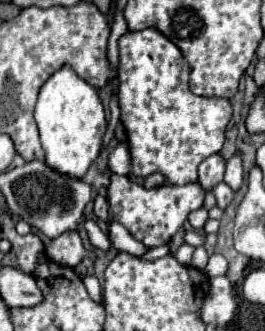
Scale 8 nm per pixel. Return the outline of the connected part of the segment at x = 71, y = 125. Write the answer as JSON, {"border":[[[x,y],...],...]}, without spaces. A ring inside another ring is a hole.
{"border":[[[62,66],[62,70],[52,74],[40,88],[34,118],[40,130],[48,168],[82,180],[90,164],[98,158],[102,138],[106,134],[106,116],[98,98],[98,90],[84,82],[70,66]]]}

